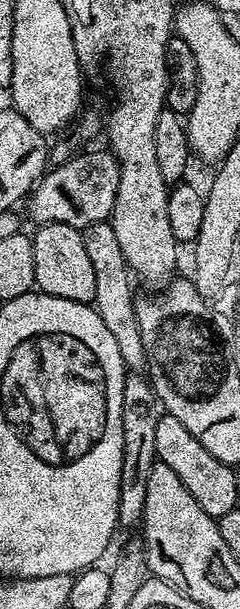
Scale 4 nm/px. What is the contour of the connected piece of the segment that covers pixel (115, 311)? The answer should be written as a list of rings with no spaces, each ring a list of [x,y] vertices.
[[[110,222],[94,223],[82,228],[82,232],[85,250],[89,253],[89,261],[93,261],[93,277],[97,277],[94,309],[101,317],[101,321],[105,321],[105,329],[113,333],[113,341],[117,341],[117,349],[121,349],[121,361],[128,372],[146,372],[145,345],[141,341],[141,329],[137,325],[135,312],[137,295],[131,292],[133,277],[125,261],[125,253],[121,253],[121,245],[117,242]]]

